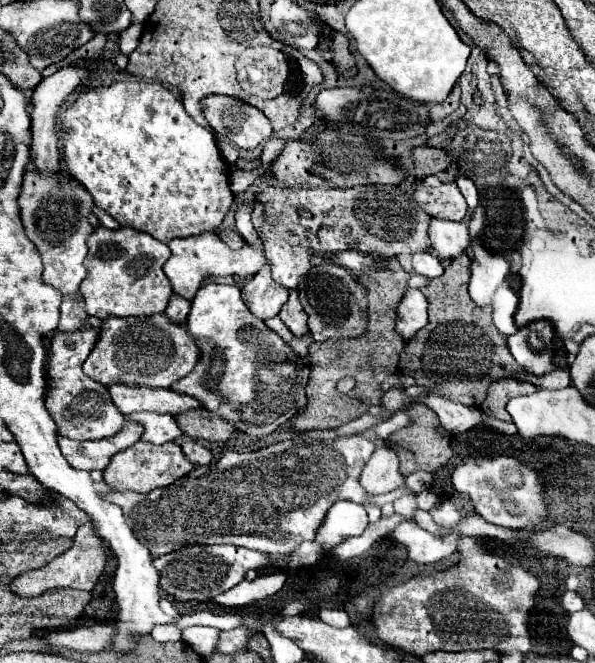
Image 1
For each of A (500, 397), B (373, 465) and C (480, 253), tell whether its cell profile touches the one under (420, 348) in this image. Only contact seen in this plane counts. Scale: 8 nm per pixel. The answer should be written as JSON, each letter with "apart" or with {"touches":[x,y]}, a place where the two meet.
{"A":{"touches":[489,385]},"B":"apart","C":{"touches":[469,293]}}

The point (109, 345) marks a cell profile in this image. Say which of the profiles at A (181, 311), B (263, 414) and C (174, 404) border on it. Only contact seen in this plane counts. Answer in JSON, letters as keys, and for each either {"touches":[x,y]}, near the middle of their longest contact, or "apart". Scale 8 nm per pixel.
{"A":{"touches":[172,322]},"B":{"touches":[197,357]},"C":{"touches":[138,384]}}

